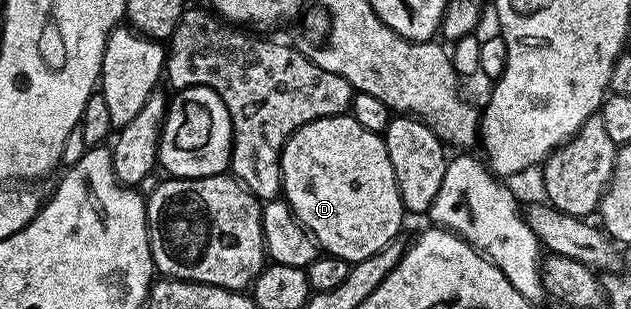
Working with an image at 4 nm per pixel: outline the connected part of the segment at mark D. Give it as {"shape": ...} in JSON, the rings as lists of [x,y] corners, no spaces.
{"shape":[[[352,114],[324,116],[291,134],[281,151],[281,190],[297,221],[317,241],[318,249],[343,258],[350,265],[371,258],[371,254],[398,239],[401,219],[407,216],[384,139],[376,132],[363,130]]]}

